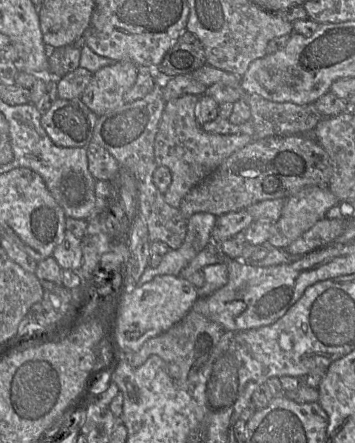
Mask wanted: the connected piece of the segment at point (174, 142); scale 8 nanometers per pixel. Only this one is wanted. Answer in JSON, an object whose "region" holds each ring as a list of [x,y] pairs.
{"region":[[[186,94],[165,103],[154,140],[154,159],[157,166],[170,170],[171,183],[163,193],[165,202],[178,208],[183,197],[211,174],[227,157],[252,140],[247,134],[214,134],[205,132],[196,121],[199,97]]]}

